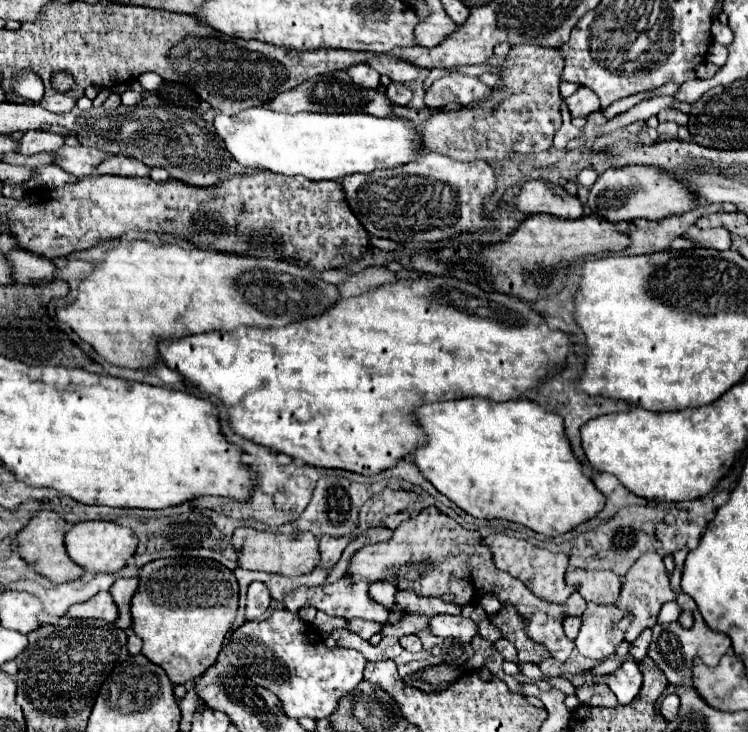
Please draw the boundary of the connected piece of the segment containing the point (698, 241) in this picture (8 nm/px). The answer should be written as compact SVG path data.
M690 226L682 238L694 242L696 246L704 246L704 248L714 248L714 250L728 250L730 248L730 232L726 228L700 230L698 226Z

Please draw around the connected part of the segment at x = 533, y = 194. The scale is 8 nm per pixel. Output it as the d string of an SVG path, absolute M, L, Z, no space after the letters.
M528 180L514 198L514 208L526 214L552 214L556 218L580 218L584 208L576 196L570 196L562 186L546 180Z

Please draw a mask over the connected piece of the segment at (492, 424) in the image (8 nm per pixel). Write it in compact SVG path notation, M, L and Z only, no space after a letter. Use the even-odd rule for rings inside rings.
M462 398L462 400L448 400L448 402L430 402L430 404L422 404L420 408L416 408L414 418L420 424L420 428L424 430L424 434L426 434L426 442L420 444L412 452L414 454L414 464L418 466L422 476L440 494L444 494L448 500L452 500L458 508L462 508L466 514L470 514L474 518L504 518L504 520L516 522L516 524L528 526L534 532L540 532L540 534L546 534L546 536L558 536L558 534L564 534L564 532L576 528L584 520L594 518L596 512L600 512L602 506L604 506L604 494L592 484L592 480L588 476L584 476L584 472L580 468L580 462L572 454L570 442L568 442L568 438L564 434L562 416L544 410L536 402L530 402L526 398L522 398L522 400L508 400L508 402L492 402L492 400L486 400L486 398Z

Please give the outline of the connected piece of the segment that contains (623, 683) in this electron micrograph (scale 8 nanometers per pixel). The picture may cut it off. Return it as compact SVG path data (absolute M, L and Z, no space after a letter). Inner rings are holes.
M626 660L618 672L606 676L606 684L616 694L622 706L630 704L642 686L642 674L638 670L638 664L634 660Z

